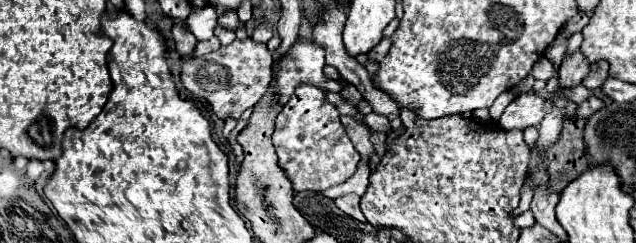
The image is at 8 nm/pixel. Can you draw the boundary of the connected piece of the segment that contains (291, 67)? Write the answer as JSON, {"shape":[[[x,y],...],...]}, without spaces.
{"shape":[[[299,36],[297,42],[291,46],[291,50],[273,64],[271,88],[275,90],[279,104],[285,104],[301,82],[313,82],[321,90],[331,90],[331,92],[343,90],[343,82],[329,80],[323,74],[325,66],[323,54],[325,54],[323,46]]]}

